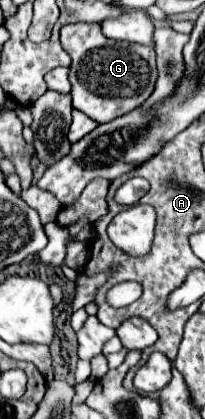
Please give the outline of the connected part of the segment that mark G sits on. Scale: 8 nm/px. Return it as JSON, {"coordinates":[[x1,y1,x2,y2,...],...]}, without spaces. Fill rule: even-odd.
{"coordinates":[[73,23,61,29,61,47,73,59,71,63,71,95,73,107,83,111,97,123,109,123,133,109,137,109,151,93,157,81,155,49,107,39,99,23]]}

